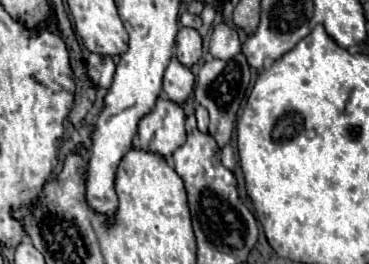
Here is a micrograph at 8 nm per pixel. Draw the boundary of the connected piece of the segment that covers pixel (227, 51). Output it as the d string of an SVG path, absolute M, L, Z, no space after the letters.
M224 22L214 26L210 36L210 54L220 60L230 60L240 54L240 38L238 32Z

